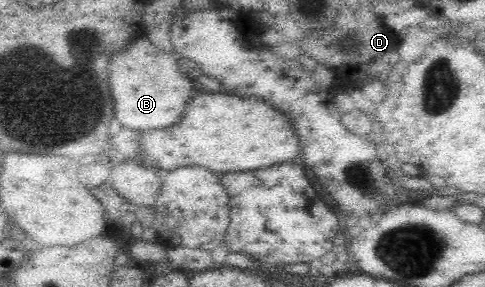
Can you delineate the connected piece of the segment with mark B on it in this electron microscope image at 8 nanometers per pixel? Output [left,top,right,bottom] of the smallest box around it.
[108,33,196,132]

